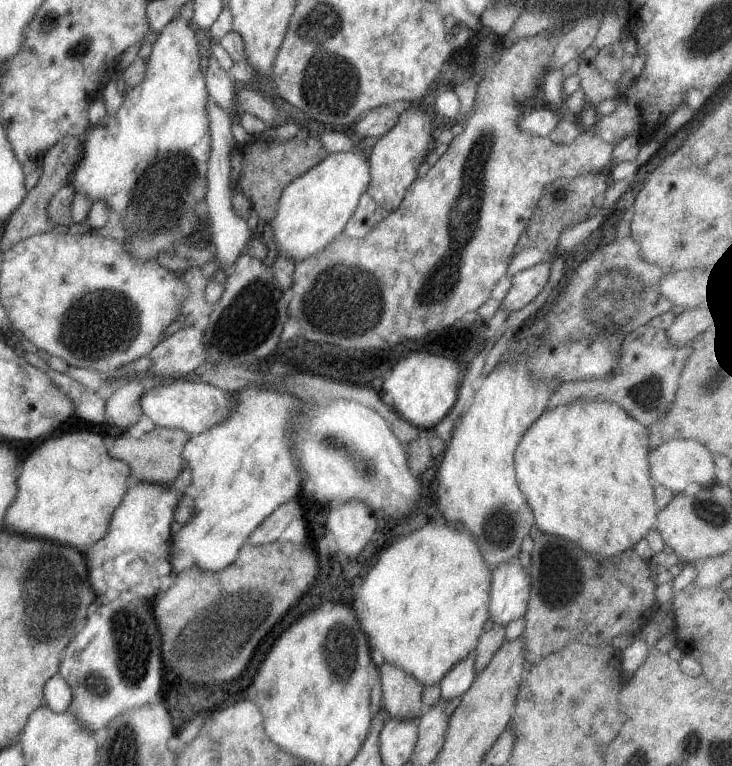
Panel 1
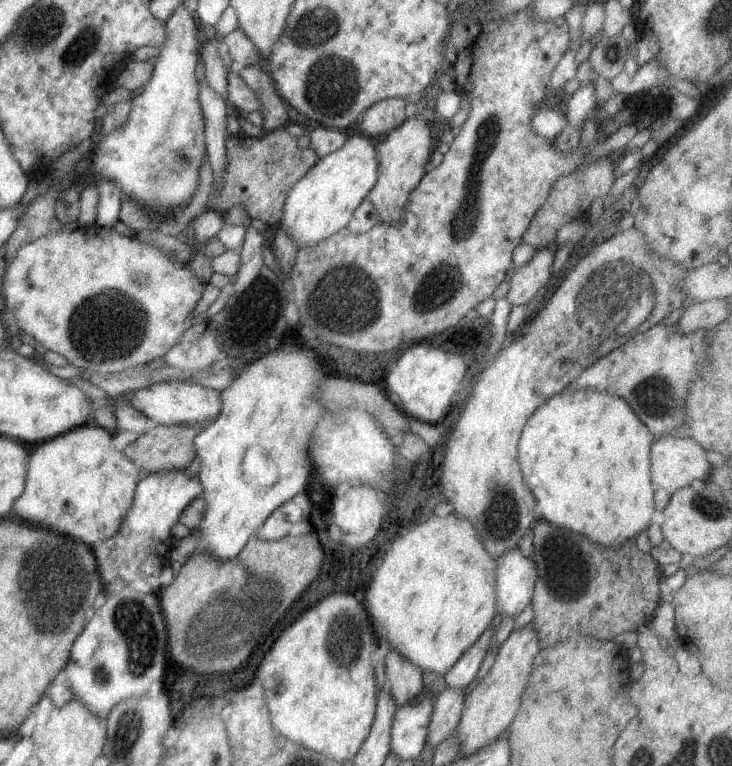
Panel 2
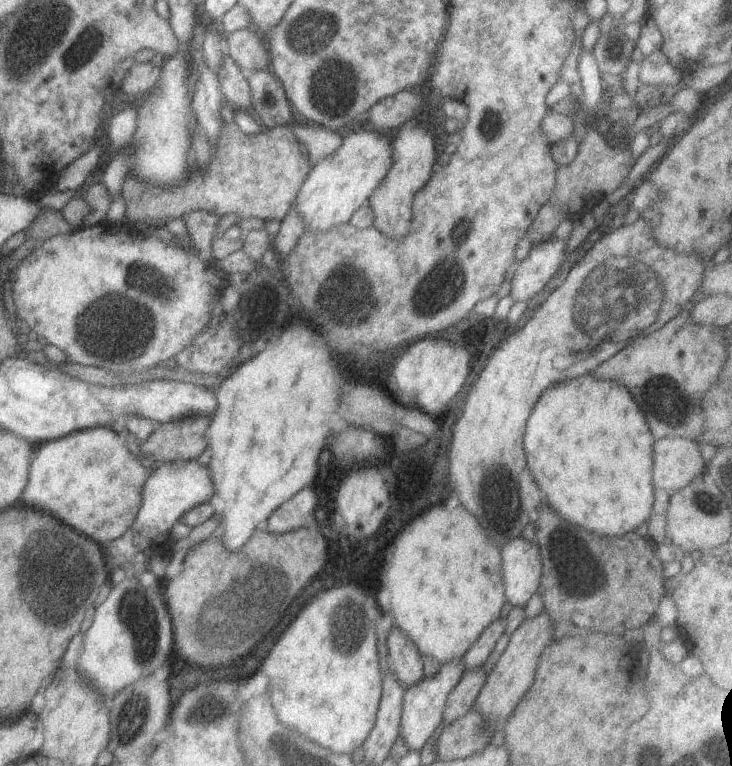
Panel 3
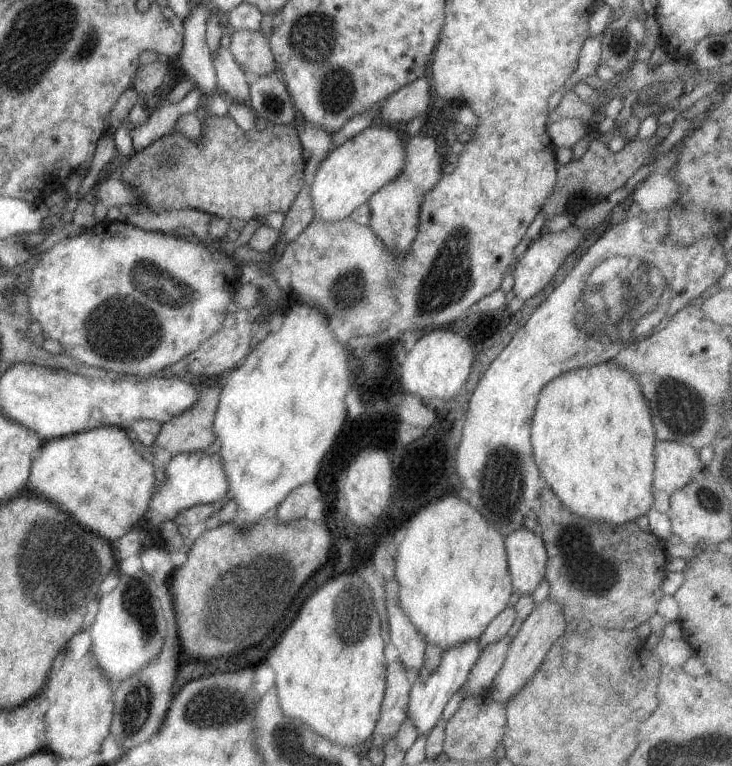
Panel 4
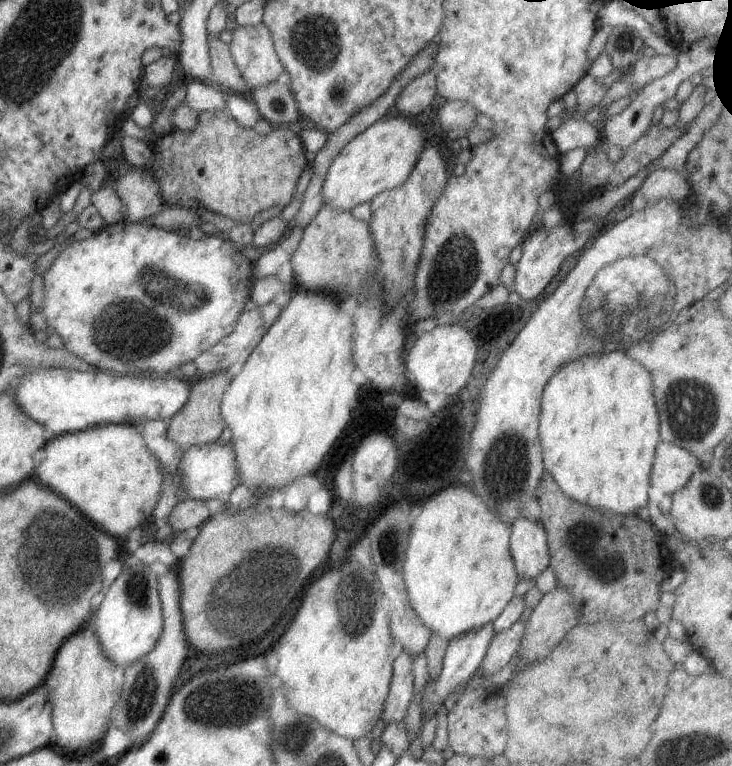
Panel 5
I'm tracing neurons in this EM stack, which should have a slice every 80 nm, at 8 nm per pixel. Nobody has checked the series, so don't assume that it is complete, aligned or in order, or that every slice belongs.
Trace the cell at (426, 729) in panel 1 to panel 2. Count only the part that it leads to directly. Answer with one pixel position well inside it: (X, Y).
(449, 707)

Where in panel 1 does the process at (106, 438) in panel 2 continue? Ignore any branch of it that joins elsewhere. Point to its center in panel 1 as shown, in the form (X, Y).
(70, 488)

